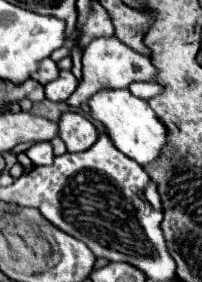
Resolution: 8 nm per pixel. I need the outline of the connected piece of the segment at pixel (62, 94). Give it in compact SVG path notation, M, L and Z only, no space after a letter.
M62 70L54 82L44 86L46 98L52 102L64 102L76 90L76 86L78 86L78 80L74 78L74 74L70 70Z

